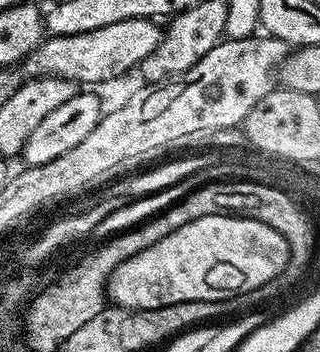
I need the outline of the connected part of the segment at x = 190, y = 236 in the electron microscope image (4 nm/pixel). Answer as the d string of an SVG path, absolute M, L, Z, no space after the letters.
M234 215L200 217L168 233L168 237L156 241L148 249L128 257L111 273L106 293L111 304L129 307L132 311L176 305L177 302L218 302L235 295L244 295L271 282L289 259L290 248L286 246L286 238L266 223L255 219L237 219Z

